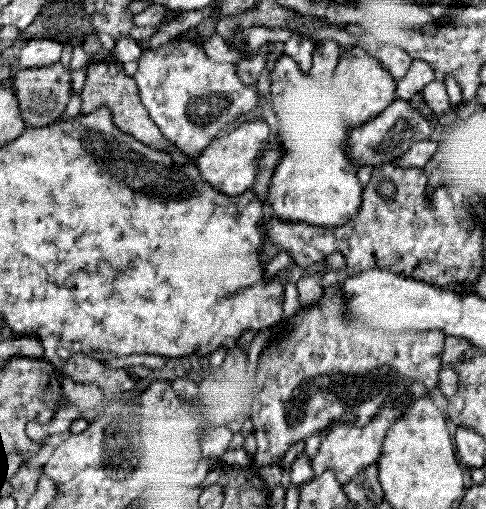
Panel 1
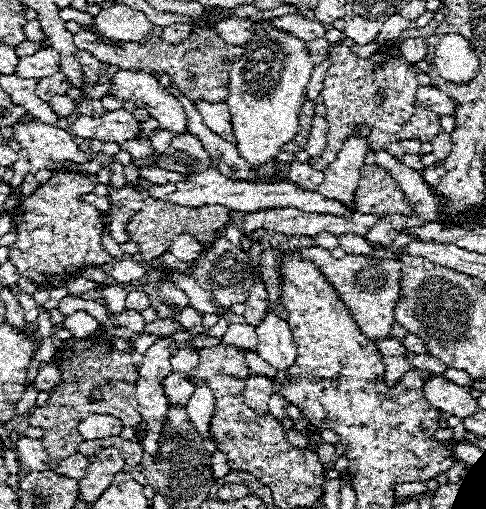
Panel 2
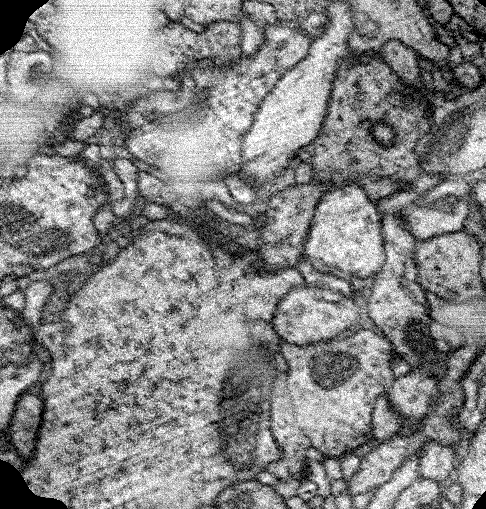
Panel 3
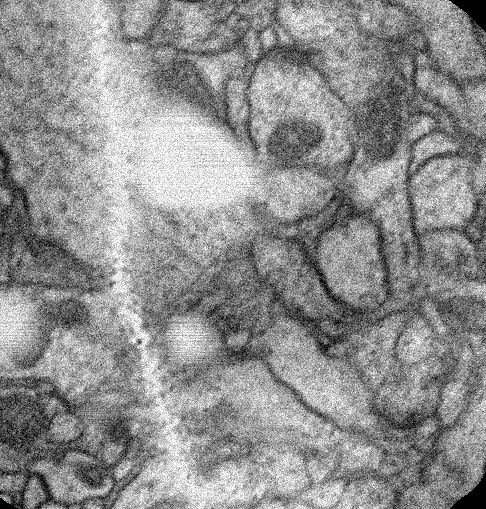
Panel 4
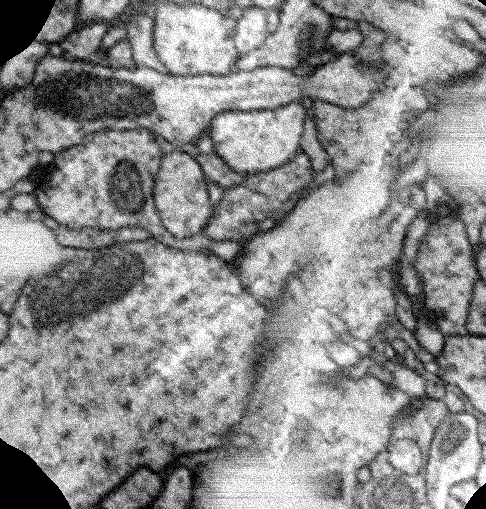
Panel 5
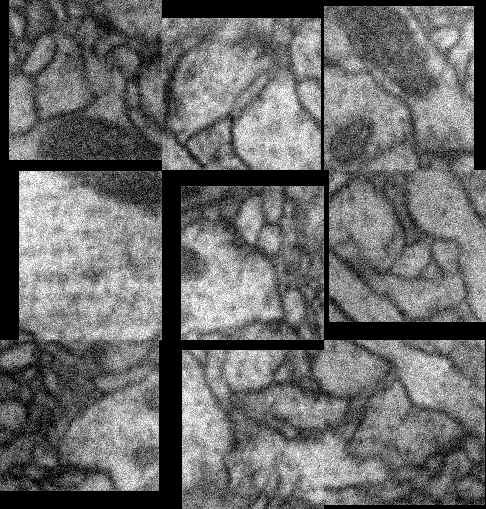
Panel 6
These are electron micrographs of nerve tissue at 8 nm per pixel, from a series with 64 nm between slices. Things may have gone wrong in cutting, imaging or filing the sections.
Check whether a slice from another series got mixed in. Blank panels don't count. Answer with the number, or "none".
2

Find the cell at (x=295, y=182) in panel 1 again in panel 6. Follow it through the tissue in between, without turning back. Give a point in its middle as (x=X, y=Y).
(x=326, y=360)

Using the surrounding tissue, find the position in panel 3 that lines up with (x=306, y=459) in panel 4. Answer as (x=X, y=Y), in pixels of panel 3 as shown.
(x=244, y=53)

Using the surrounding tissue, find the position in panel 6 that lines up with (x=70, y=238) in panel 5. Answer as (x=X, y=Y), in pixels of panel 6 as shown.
(x=135, y=113)

